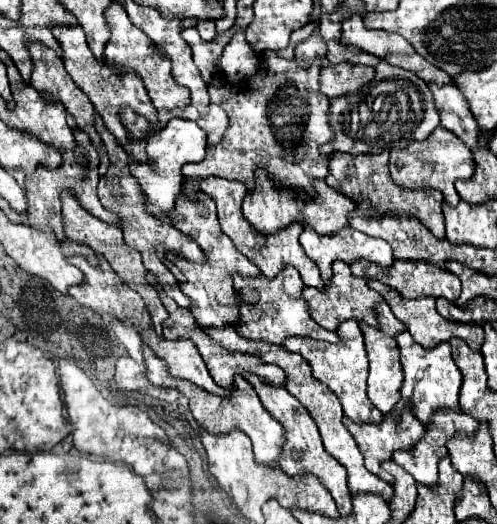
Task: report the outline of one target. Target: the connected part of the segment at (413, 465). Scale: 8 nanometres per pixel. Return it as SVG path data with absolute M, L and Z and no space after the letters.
M439 410L437 414L433 414L429 426L425 426L427 432L425 432L425 438L421 438L421 442L417 442L417 446L409 452L395 452L393 454L393 462L397 462L401 468L405 468L419 484L423 486L437 486L437 464L439 460L447 454L447 440L453 438L455 434L461 434L461 436L473 436L477 430L479 430L479 422L467 414L457 414L453 410Z

